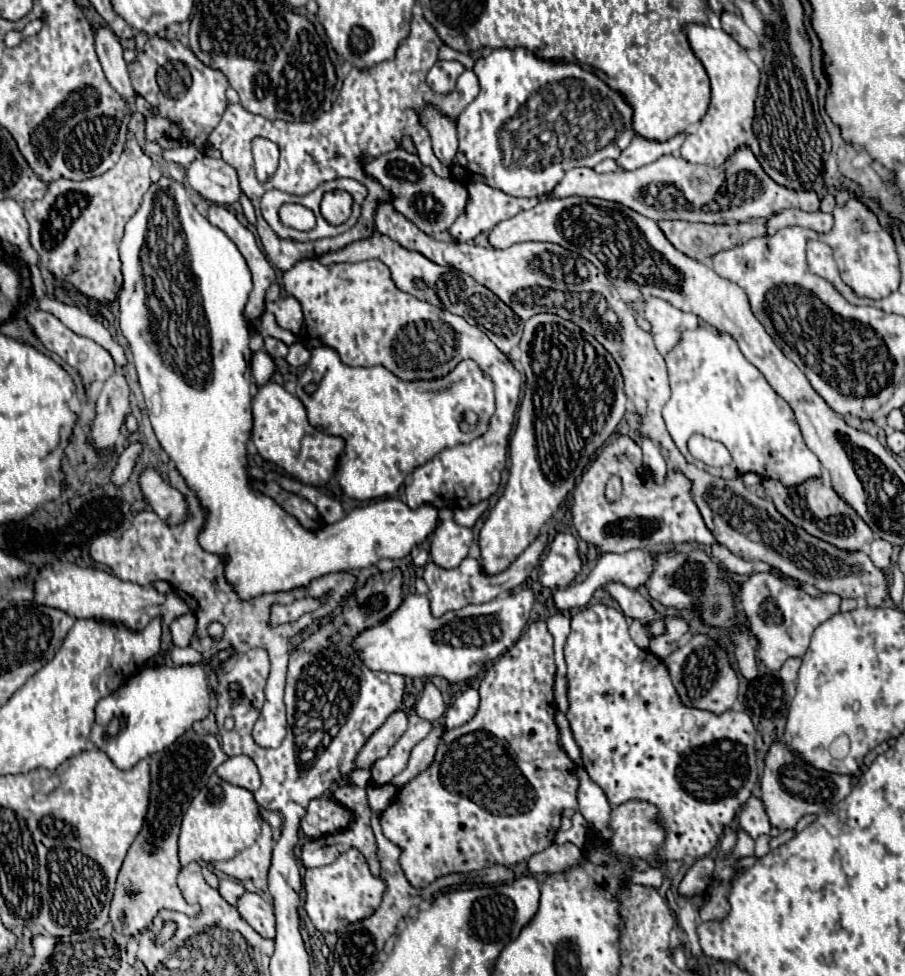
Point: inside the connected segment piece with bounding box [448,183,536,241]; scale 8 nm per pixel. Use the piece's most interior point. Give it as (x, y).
(487, 206)

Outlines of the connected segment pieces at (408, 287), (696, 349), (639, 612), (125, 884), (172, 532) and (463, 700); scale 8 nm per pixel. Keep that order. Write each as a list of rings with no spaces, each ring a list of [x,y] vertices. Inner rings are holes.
[[[372,233],[370,237],[354,241],[344,249],[338,249],[338,251],[322,255],[318,261],[322,265],[332,265],[332,263],[340,263],[340,261],[350,261],[350,263],[366,261],[366,257],[378,257],[392,271],[392,281],[400,291],[410,293],[412,297],[416,297],[420,301],[432,303],[432,305],[436,305],[440,309],[446,309],[446,311],[450,311],[454,315],[464,317],[470,325],[474,325],[482,333],[486,333],[490,337],[490,341],[502,353],[508,355],[512,351],[512,347],[520,343],[524,321],[504,301],[500,301],[488,287],[476,283],[470,275],[466,275],[466,273],[462,273],[458,269],[440,267],[440,265],[432,263],[430,259],[426,259],[424,255],[420,255],[416,251],[402,249],[396,241],[392,241],[386,235]]]
[[[710,325],[684,331],[680,343],[666,353],[664,359],[668,365],[672,397],[664,405],[662,415],[676,447],[686,461],[722,479],[756,473],[764,479],[776,479],[784,487],[796,487],[808,479],[822,477],[822,465],[806,447],[790,405],[742,355],[736,339],[730,333],[720,333]],[[694,433],[724,443],[732,453],[732,463],[726,467],[708,467],[704,463],[696,463],[686,445]]]
[[[610,583],[604,589],[620,603],[620,609],[624,611],[626,617],[638,619],[644,625],[644,629],[646,629],[646,633],[650,637],[658,637],[658,635],[666,633],[664,617],[638,591],[628,589],[628,587],[620,585],[620,583]]]
[[[192,729],[186,731],[182,737],[178,737],[178,741],[174,745],[170,745],[168,749],[160,751],[160,753],[152,753],[148,757],[150,761],[150,775],[152,775],[152,783],[150,783],[150,805],[148,805],[148,813],[142,825],[142,831],[138,833],[138,837],[134,839],[134,843],[130,845],[126,859],[122,863],[122,869],[118,873],[118,881],[116,881],[116,891],[112,897],[112,905],[110,905],[110,921],[114,925],[116,933],[122,935],[134,935],[140,933],[142,929],[146,929],[152,919],[156,917],[156,913],[160,909],[170,909],[170,911],[180,911],[190,917],[195,917],[200,913],[198,904],[193,908],[184,901],[178,885],[176,885],[176,875],[180,871],[180,861],[178,861],[178,833],[180,833],[180,823],[184,817],[184,811],[190,807],[192,797],[198,795],[198,791],[202,789],[202,785],[206,785],[208,777],[216,771],[216,767],[226,759],[226,755],[222,753],[222,747],[218,743],[218,739],[214,735],[196,735]]]
[[[200,509],[200,523],[184,523],[182,529],[178,529],[178,525],[170,527],[166,521],[162,521],[152,511],[140,511],[134,517],[132,527],[128,531],[124,531],[124,535],[120,539],[114,539],[112,535],[102,535],[102,537],[94,539],[94,543],[90,545],[90,555],[94,561],[108,565],[124,581],[138,581],[138,585],[152,583],[154,579],[168,581],[172,585],[172,589],[178,593],[178,597],[190,605],[190,609],[194,611],[194,615],[198,619],[190,647],[200,651],[204,657],[210,657],[210,653],[216,653],[218,649],[224,649],[224,647],[234,647],[236,653],[250,651],[252,647],[264,647],[268,651],[272,669],[270,669],[270,677],[268,677],[268,683],[264,689],[266,703],[264,703],[264,711],[260,715],[262,719],[260,719],[260,723],[254,725],[254,741],[260,747],[278,747],[286,737],[288,726],[286,705],[284,705],[284,687],[286,687],[291,650],[290,637],[304,631],[314,619],[320,619],[320,617],[332,613],[336,607],[340,607],[344,597],[352,591],[356,579],[350,573],[330,573],[326,577],[320,577],[318,581],[312,581],[306,589],[302,587],[302,589],[294,589],[290,593],[270,593],[270,595],[256,597],[254,601],[242,603],[242,601],[238,601],[238,597],[230,589],[230,585],[224,581],[222,559],[218,555],[206,553],[198,545],[198,531],[204,525],[204,517],[206,517],[206,511]],[[304,597],[324,599],[322,607],[312,613],[302,615],[300,619],[296,619],[292,623],[270,627],[270,607],[274,603],[290,605],[296,599],[304,599]],[[210,621],[220,621],[224,625],[222,639],[214,639],[208,635]]]
[[[470,687],[448,707],[444,727],[446,729],[460,727],[460,725],[468,723],[476,715],[476,711],[478,711],[478,691]]]

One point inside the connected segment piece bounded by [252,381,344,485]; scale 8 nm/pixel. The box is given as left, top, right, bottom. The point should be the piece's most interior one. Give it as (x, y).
(282, 435)

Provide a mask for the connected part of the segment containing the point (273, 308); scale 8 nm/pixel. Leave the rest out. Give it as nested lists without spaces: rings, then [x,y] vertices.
[[[282,297],[278,301],[266,303],[266,311],[276,317],[276,323],[282,329],[294,331],[294,329],[300,329],[302,325],[302,309],[298,301],[294,301],[292,297]]]

